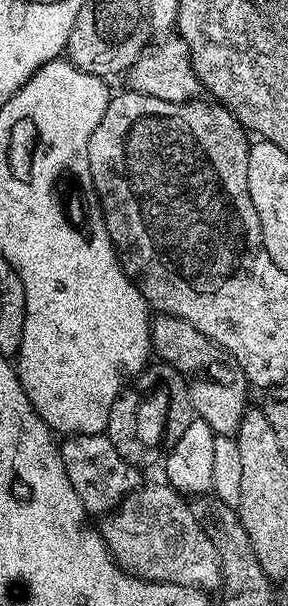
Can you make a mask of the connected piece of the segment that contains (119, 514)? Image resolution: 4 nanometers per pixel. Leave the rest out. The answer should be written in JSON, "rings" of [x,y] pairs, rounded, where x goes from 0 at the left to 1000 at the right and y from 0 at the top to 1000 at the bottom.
{"rings":[[[576,797],[486,802],[441,817],[396,845],[354,853],[358,891],[385,921],[441,944],[563,964],[757,972],[760,916],[660,842],[653,827]]]}

